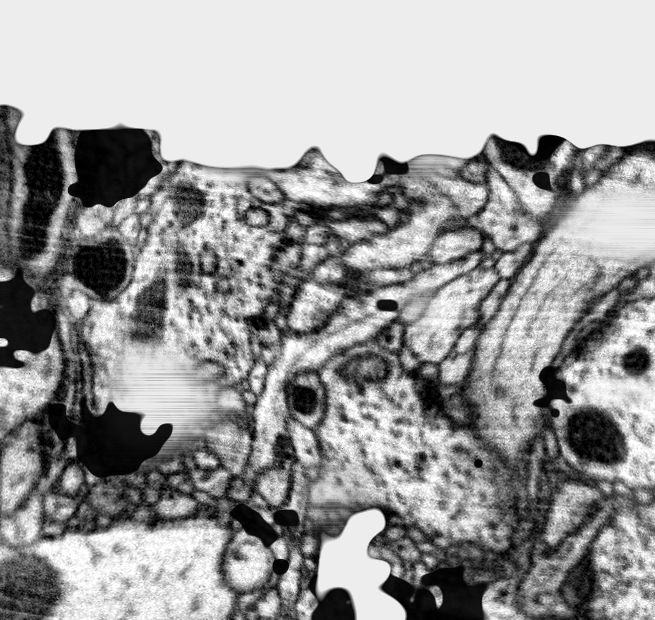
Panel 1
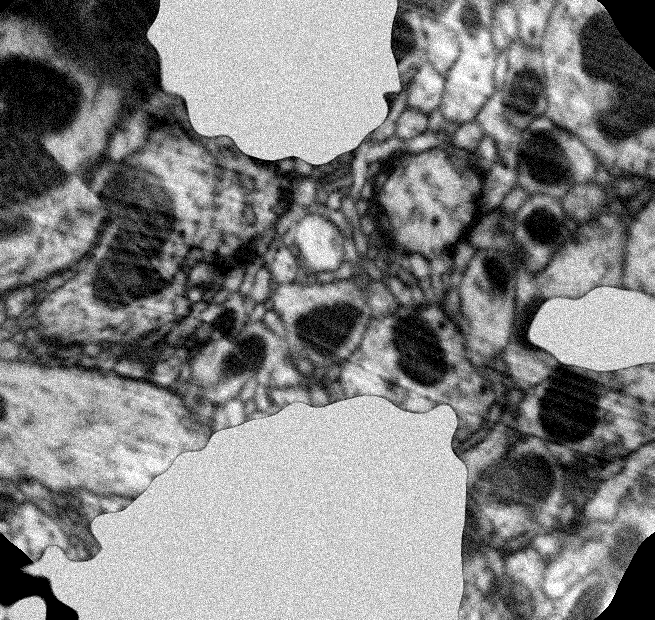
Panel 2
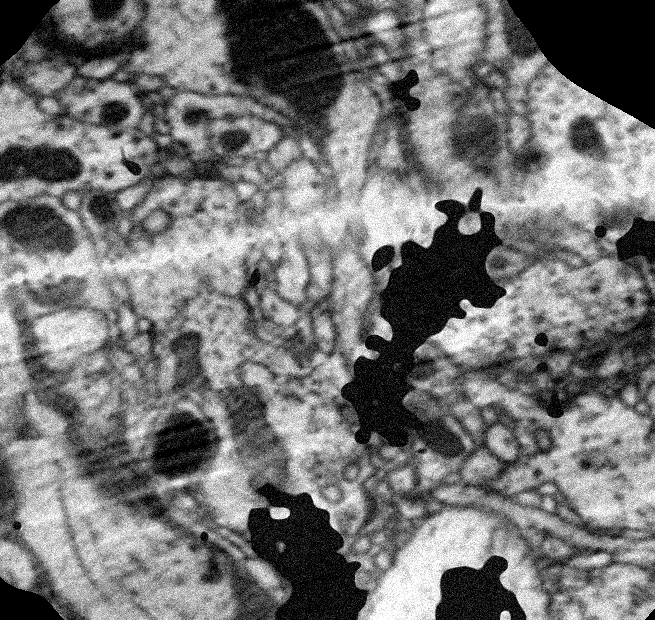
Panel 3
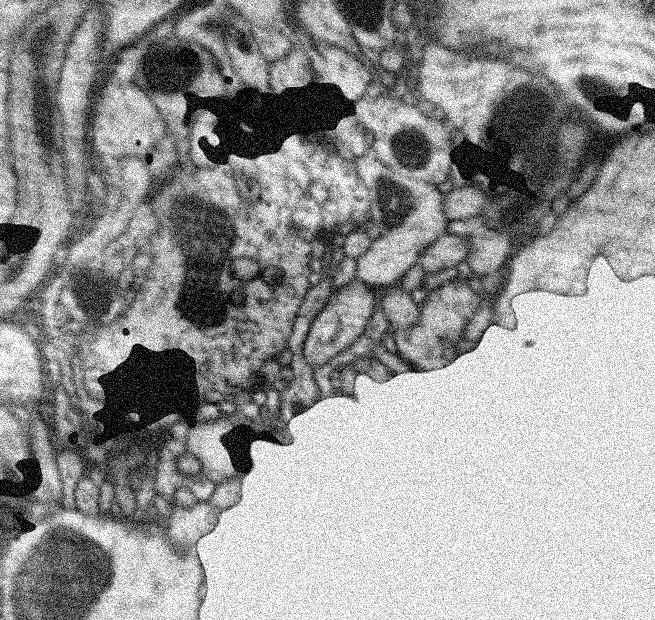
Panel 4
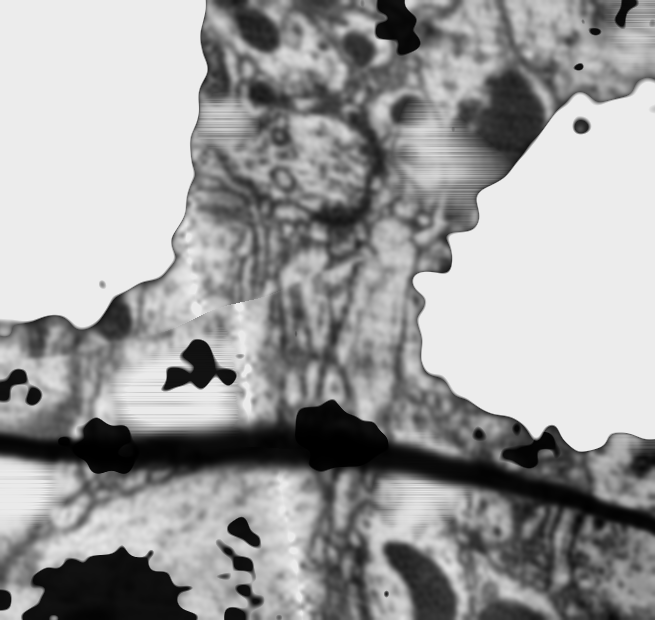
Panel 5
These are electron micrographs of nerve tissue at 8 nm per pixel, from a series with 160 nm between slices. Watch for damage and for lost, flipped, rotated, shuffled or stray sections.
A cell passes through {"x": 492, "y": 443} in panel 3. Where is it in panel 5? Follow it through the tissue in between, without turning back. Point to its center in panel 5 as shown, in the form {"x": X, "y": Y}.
{"x": 349, "y": 490}

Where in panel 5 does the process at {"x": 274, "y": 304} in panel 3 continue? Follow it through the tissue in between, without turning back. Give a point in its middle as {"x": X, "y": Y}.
{"x": 317, "y": 306}

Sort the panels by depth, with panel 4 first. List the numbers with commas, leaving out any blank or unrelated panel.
4, 1, 3, 5, 2

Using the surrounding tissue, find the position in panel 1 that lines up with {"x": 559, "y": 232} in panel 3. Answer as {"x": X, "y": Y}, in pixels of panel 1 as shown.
{"x": 528, "y": 419}

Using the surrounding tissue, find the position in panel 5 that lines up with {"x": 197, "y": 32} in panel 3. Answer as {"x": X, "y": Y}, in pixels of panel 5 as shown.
{"x": 463, "y": 57}

